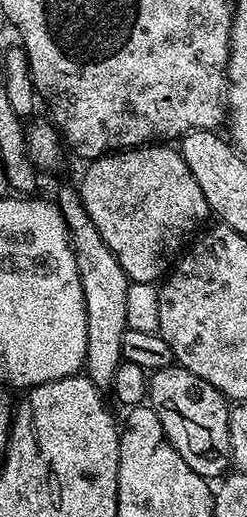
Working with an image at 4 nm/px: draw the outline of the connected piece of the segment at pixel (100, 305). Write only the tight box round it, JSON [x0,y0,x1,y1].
[55,186,131,389]

